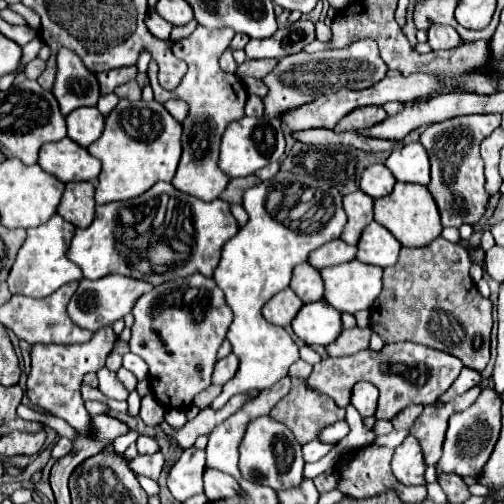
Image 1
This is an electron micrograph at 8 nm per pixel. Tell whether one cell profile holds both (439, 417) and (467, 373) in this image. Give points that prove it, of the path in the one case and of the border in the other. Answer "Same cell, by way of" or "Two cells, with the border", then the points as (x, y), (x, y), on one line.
Two cells, with the border (442, 404), (453, 400), (456, 396), (461, 396), (470, 388), (478, 385)

